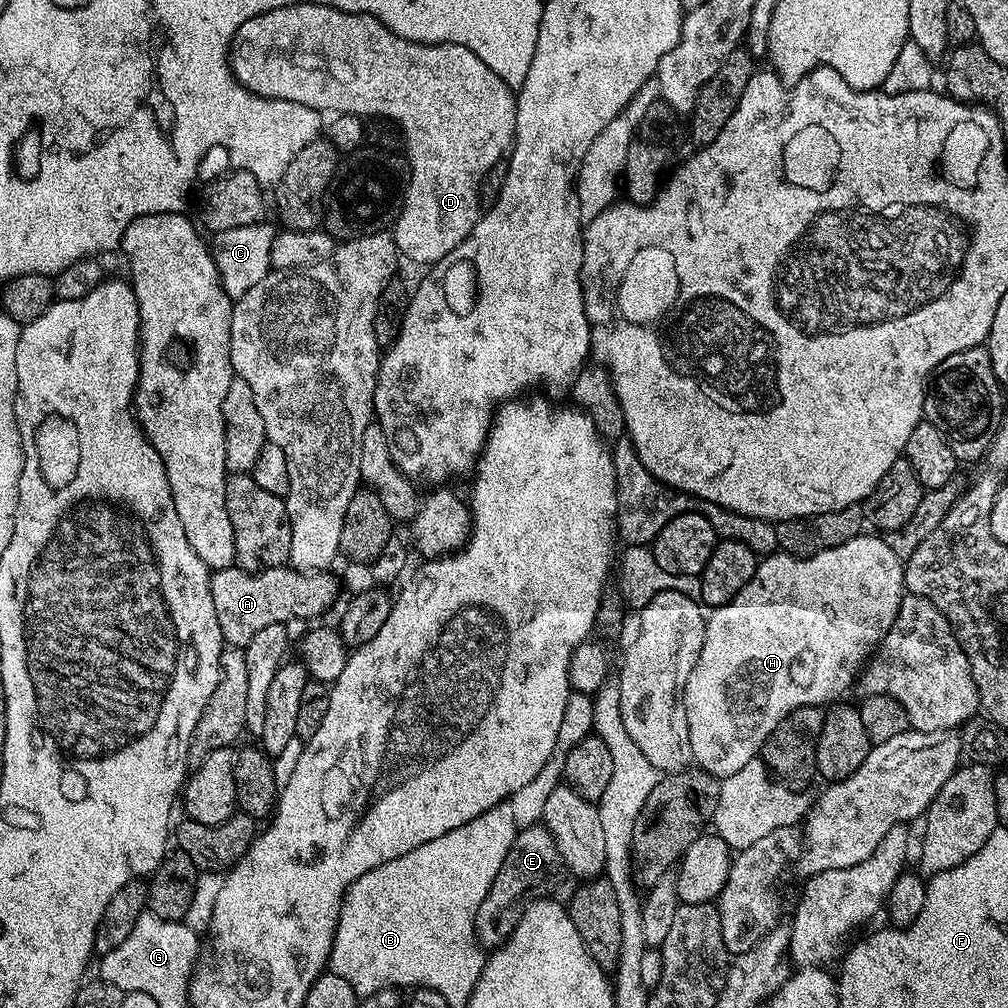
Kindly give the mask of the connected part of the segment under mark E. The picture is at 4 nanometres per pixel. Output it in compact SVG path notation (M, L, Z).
M543 823L519 829L510 846L510 854L506 854L502 862L502 870L498 870L494 882L490 882L486 898L482 898L482 906L478 906L478 914L474 918L476 941L488 950L499 948L508 939L514 926L518 926L522 914L532 901L551 893L548 891L559 878L560 872L562 873L562 865L556 839L548 833Z

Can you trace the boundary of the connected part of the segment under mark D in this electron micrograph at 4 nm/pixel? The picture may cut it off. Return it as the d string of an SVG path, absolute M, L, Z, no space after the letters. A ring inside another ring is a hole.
M294 2L290 6L263 12L242 22L242 26L238 26L234 34L232 45L228 48L228 66L232 69L236 81L255 96L298 102L316 109L321 114L349 112L361 118L384 116L393 121L402 133L402 148L408 151L408 164L412 167L408 172L408 189L403 189L402 203L394 225L396 251L403 259L405 256L416 264L424 264L423 266L434 265L442 258L446 258L446 254L450 254L450 250L454 250L454 246L458 246L474 230L482 215L480 179L484 177L486 170L490 170L490 166L501 163L502 157L511 149L516 134L516 96L513 89L511 92L508 89L511 88L509 81L498 78L498 74L491 72L486 62L482 62L482 58L474 54L474 50L457 44L415 44L413 40L407 40L391 32L378 18L367 16L364 12L343 12L322 2L316 4Z

